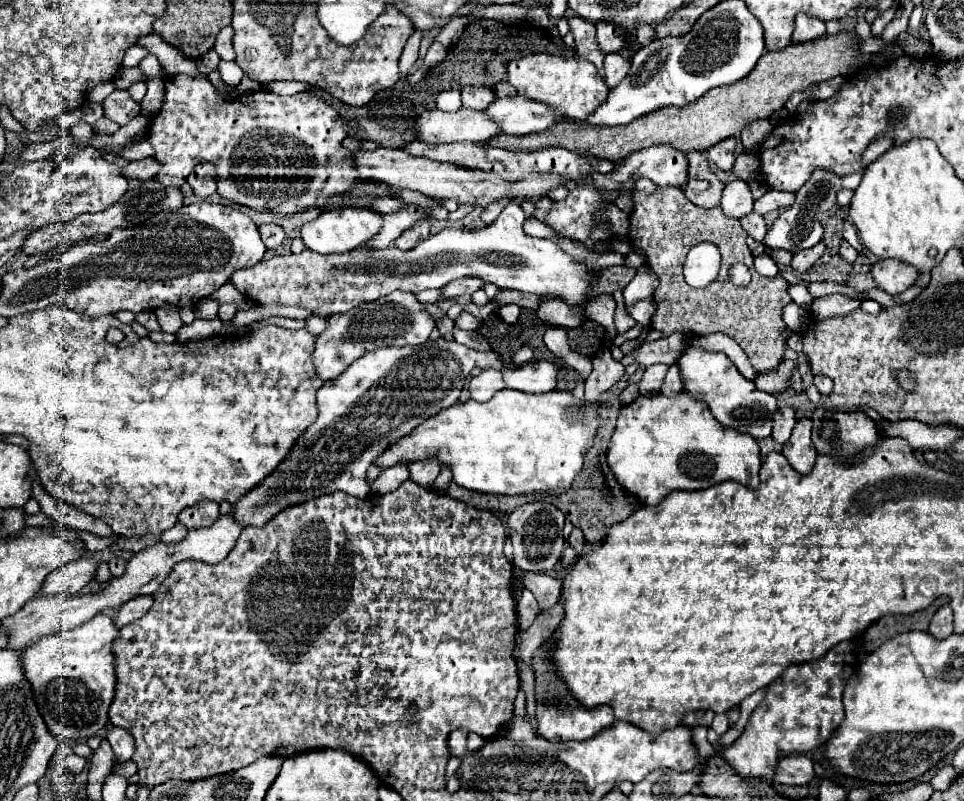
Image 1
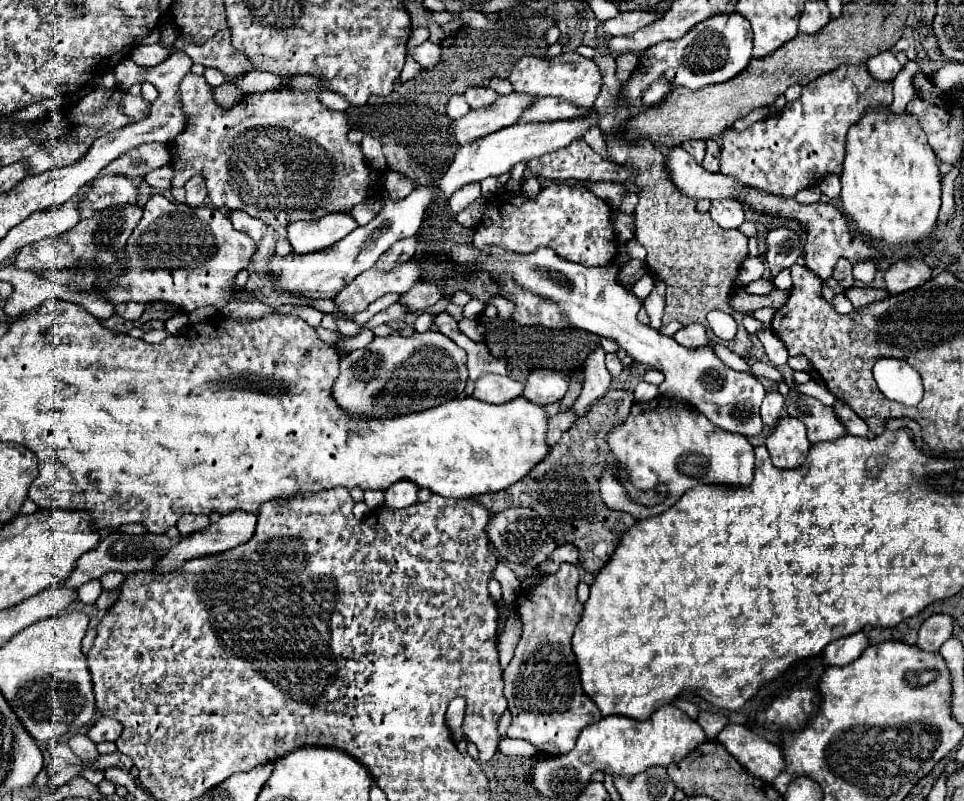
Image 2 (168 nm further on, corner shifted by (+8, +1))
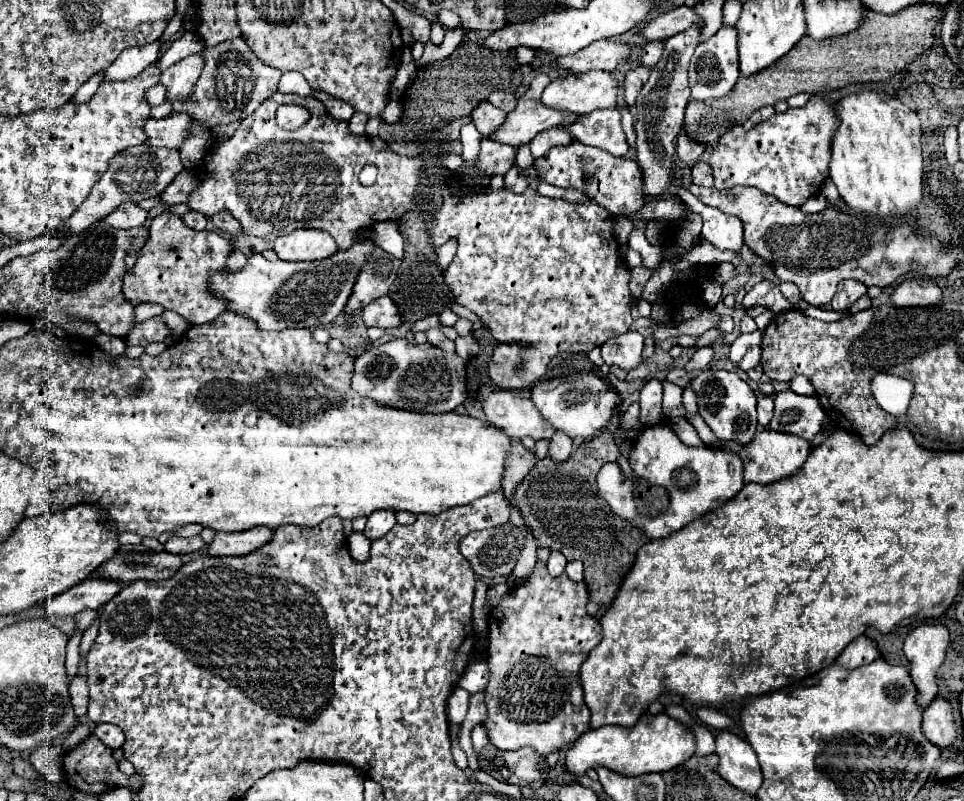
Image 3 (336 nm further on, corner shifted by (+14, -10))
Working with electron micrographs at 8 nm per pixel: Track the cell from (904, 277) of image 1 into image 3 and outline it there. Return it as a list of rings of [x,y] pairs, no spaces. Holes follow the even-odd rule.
[[[928,277],[924,279],[904,279],[892,291],[892,303],[896,307],[924,307],[938,305],[942,301],[942,291]]]

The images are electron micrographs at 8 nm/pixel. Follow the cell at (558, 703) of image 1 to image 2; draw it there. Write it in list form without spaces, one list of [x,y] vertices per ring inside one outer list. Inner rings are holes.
[[[562,564],[558,572],[542,576],[540,582],[536,586],[532,586],[530,590],[518,592],[516,612],[518,612],[518,618],[522,624],[522,636],[516,646],[512,662],[508,664],[508,668],[502,674],[508,710],[512,712],[512,722],[508,726],[506,738],[528,740],[530,744],[534,744],[548,756],[560,756],[560,754],[570,752],[576,744],[578,734],[588,724],[598,722],[602,718],[598,706],[594,706],[594,702],[586,696],[586,692],[580,686],[580,672],[578,672],[578,664],[576,664],[576,658],[572,652],[574,626],[580,622],[582,610],[584,610],[584,606],[576,598],[578,582],[580,582],[578,568],[572,564]]]

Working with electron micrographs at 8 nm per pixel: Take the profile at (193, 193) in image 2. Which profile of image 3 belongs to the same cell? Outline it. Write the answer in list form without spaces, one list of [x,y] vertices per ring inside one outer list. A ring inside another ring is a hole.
[[[188,211],[182,219],[192,229],[204,229],[206,227],[206,217],[202,213],[198,213],[198,211]]]

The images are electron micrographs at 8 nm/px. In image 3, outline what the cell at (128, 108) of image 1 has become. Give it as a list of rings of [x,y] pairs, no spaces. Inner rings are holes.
[[[174,113],[166,119],[144,119],[144,133],[146,143],[152,147],[172,147],[180,149],[180,141],[184,141],[188,129],[190,129],[192,117],[188,113]]]

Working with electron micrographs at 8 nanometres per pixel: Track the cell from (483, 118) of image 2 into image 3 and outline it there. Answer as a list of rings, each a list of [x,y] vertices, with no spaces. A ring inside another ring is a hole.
[[[538,73],[532,79],[532,85],[524,97],[518,99],[518,105],[514,111],[506,115],[506,121],[490,135],[492,141],[498,143],[508,143],[508,145],[524,145],[528,143],[536,133],[568,125],[570,121],[576,121],[578,115],[574,113],[564,113],[556,109],[548,109],[540,101],[540,93],[548,85],[550,77],[546,73]]]

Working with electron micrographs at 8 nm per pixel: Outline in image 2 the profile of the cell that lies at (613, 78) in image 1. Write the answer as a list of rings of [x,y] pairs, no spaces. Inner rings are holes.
[[[626,52],[626,54],[618,56],[618,60],[616,60],[616,78],[626,82],[626,78],[630,78],[630,74],[634,72],[634,66],[638,66],[638,52]]]

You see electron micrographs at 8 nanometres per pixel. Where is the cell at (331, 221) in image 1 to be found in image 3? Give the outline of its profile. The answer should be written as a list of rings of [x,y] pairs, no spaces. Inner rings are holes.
[[[298,229],[274,241],[274,251],[282,261],[316,261],[330,257],[338,245],[330,233],[320,229]]]

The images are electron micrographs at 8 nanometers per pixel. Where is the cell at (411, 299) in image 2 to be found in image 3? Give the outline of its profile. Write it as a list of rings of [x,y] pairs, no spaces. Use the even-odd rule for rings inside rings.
[[[380,297],[372,301],[372,305],[364,307],[364,323],[368,327],[400,327],[402,325],[402,313],[390,301],[390,297]]]

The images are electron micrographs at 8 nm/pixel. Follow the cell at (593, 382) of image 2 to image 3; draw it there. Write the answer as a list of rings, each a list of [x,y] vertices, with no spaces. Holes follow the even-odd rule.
[[[556,431],[554,439],[550,443],[550,451],[548,453],[550,453],[552,459],[556,455],[558,461],[564,461],[572,453],[572,437],[568,437],[564,431]]]

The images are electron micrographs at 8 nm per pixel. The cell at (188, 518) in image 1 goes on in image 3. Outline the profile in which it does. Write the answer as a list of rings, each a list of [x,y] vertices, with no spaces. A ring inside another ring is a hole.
[[[172,535],[164,547],[166,547],[166,551],[170,551],[170,553],[192,553],[192,551],[202,549],[204,545],[206,545],[206,543],[202,541],[200,535],[196,535],[196,537]]]

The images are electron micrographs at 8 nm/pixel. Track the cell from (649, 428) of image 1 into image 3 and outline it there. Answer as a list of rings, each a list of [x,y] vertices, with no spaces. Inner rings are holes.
[[[654,423],[642,427],[632,449],[628,455],[630,467],[634,469],[634,476],[646,479],[650,485],[666,487],[670,493],[670,507],[664,515],[656,519],[636,517],[634,523],[640,527],[650,539],[668,537],[674,531],[682,529],[696,517],[702,517],[736,497],[736,493],[744,487],[744,465],[742,459],[734,453],[726,453],[714,447],[688,447],[680,441],[674,429],[666,423]]]

